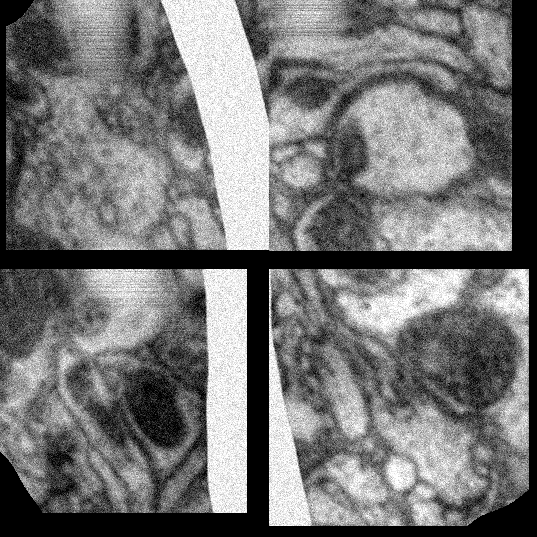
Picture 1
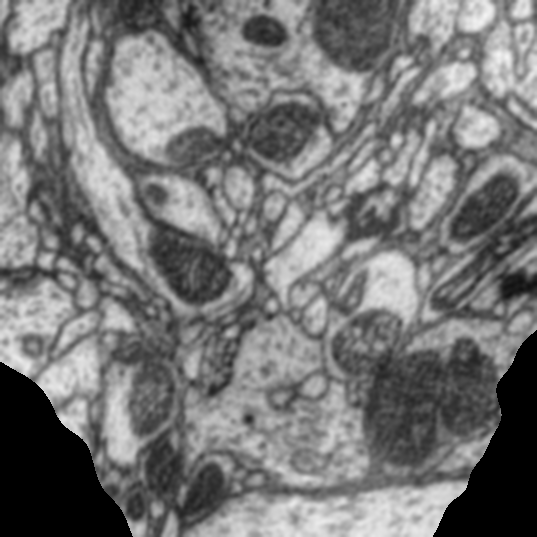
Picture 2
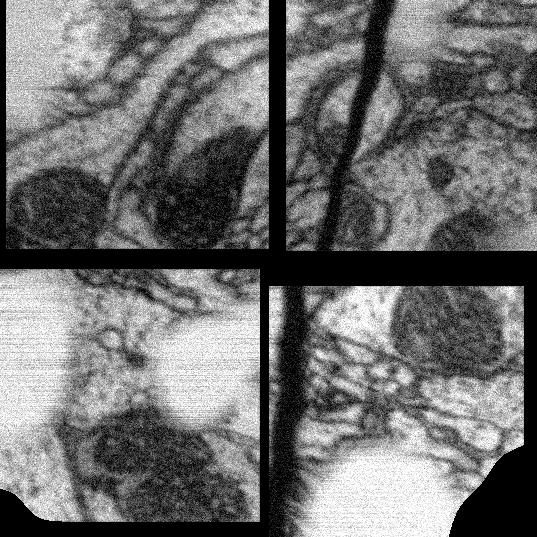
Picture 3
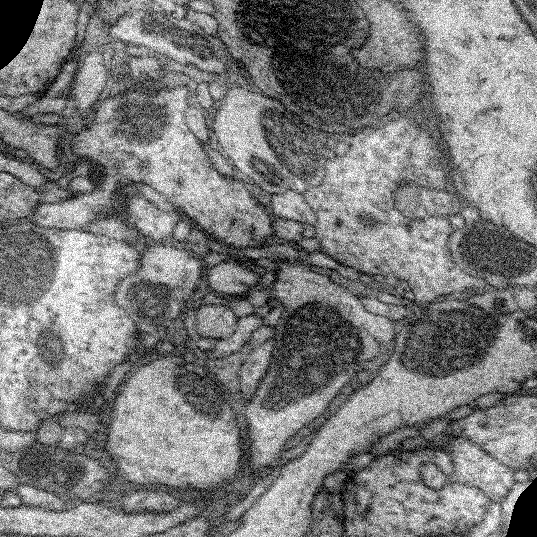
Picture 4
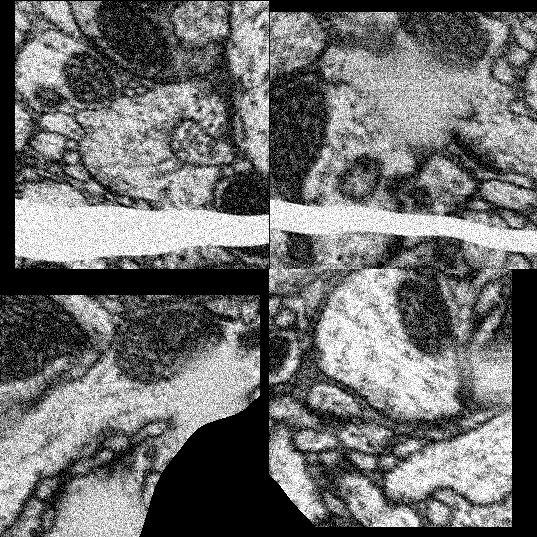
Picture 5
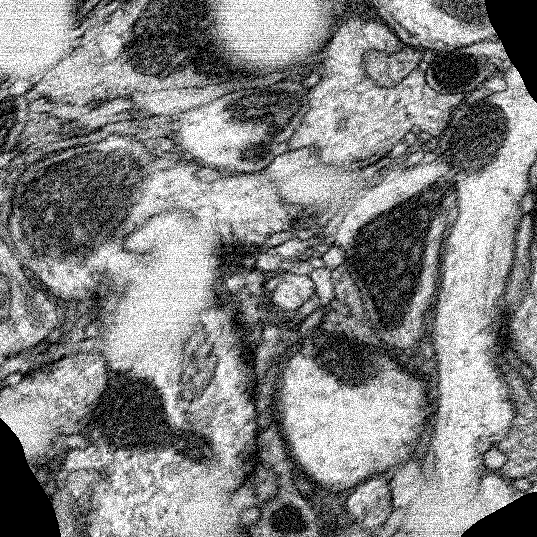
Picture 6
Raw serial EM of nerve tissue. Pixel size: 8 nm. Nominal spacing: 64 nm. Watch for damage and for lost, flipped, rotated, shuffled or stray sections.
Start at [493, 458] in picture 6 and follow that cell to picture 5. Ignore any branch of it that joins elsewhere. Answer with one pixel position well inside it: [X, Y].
[438, 510]

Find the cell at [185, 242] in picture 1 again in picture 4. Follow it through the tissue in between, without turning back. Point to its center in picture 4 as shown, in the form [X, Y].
[287, 230]

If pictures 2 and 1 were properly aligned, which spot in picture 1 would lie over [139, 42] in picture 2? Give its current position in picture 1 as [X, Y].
[460, 136]

